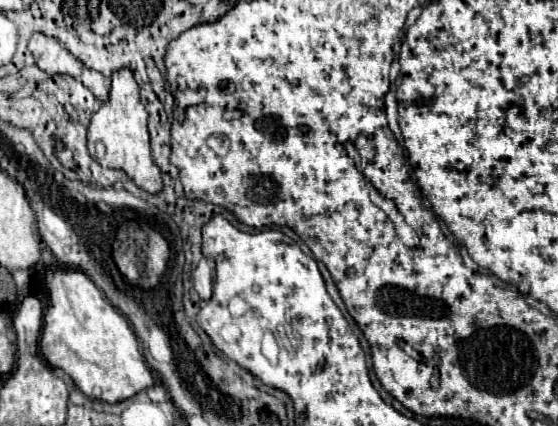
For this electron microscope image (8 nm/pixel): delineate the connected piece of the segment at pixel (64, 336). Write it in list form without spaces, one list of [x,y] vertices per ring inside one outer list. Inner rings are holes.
[[[49,267],[45,283],[49,289],[49,307],[45,313],[45,327],[41,335],[41,353],[49,361],[49,365],[63,369],[83,395],[107,403],[129,399],[135,393],[153,385],[151,371],[145,363],[145,357],[139,353],[137,337],[127,319],[105,299],[105,295],[93,285],[93,281],[85,273],[77,269]]]

